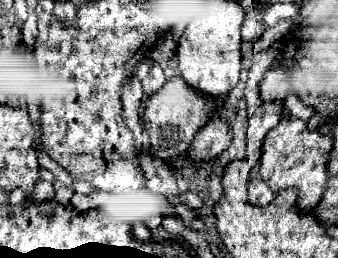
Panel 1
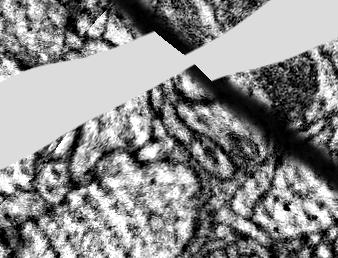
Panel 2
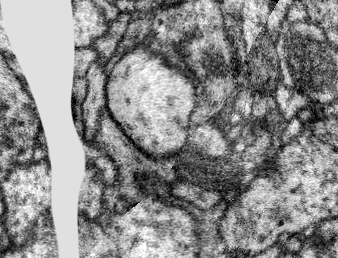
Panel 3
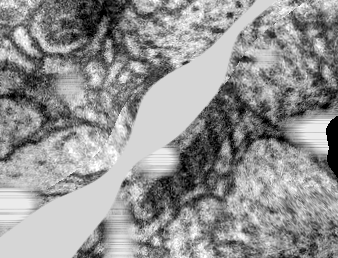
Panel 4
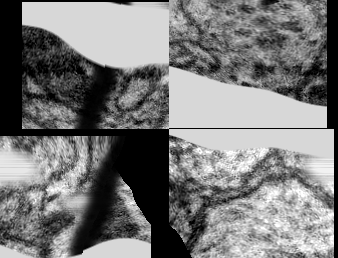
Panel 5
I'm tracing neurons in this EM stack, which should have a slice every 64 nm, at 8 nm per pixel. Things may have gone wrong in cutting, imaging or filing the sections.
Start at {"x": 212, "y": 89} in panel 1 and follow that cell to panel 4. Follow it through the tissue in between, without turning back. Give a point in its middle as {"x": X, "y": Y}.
{"x": 76, "y": 160}

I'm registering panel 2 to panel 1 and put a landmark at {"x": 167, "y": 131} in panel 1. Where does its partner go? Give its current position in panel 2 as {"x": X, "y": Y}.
{"x": 247, "y": 153}

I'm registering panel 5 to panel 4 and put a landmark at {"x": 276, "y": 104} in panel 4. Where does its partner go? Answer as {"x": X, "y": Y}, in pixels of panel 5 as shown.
{"x": 247, "y": 157}

